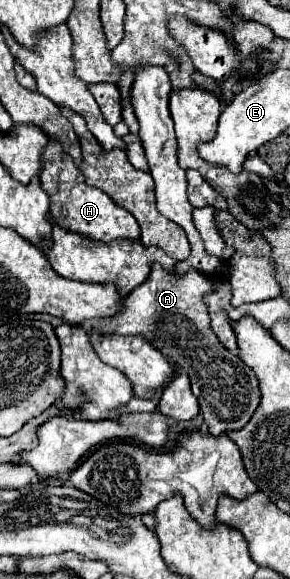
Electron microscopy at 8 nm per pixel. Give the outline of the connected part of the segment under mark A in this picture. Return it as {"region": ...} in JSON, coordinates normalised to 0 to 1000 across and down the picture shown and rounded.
{"region":[[[531,456],[517,477],[490,494],[421,522],[414,542],[359,553],[317,570],[345,577],[476,577],[497,580],[538,604],[593,618],[621,639],[634,639],[662,660],[662,677],[690,694],[690,708],[717,746],[759,753],[793,743],[828,743],[855,732],[876,708],[897,698],[897,674],[876,642],[800,608],[786,608],[724,570],[717,528],[697,511],[731,501],[731,487],[676,466],[641,473],[572,473],[559,459]]]}

